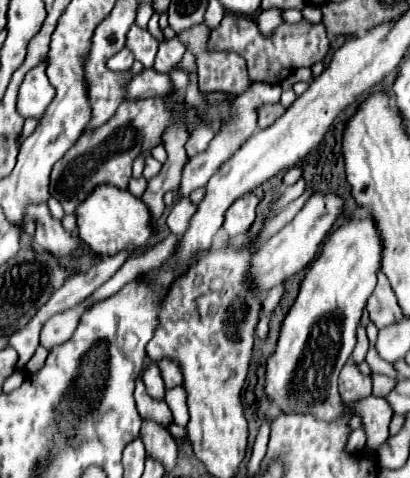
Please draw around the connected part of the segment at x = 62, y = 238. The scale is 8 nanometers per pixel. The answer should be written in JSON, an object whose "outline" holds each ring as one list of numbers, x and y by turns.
{"outline":[[46,204,28,206,24,212,24,220,34,220,36,224,36,244,54,256,68,256,78,246,78,236,66,232,62,222,52,218]]}

